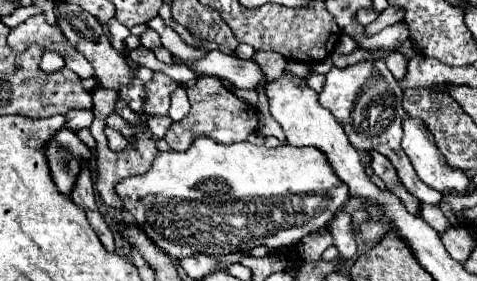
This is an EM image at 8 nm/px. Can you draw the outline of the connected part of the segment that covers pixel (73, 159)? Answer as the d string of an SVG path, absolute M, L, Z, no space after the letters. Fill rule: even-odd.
M61 128L53 134L45 144L45 158L57 190L67 196L71 196L79 172L85 166L91 166L91 150L69 128Z

